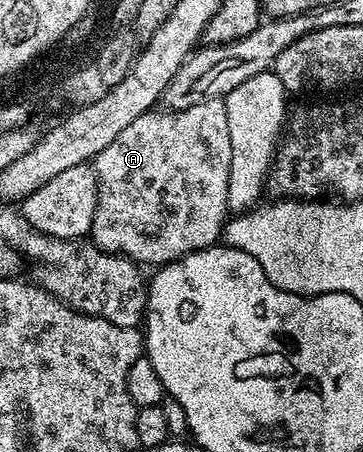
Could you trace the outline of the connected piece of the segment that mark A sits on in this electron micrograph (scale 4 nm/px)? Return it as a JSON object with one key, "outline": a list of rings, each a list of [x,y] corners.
{"outline":[[[225,98],[205,99],[200,101],[200,105],[188,105],[188,109],[179,111],[165,109],[145,111],[143,115],[136,117],[136,121],[132,121],[132,125],[127,125],[119,133],[116,141],[112,141],[112,145],[108,145],[108,149],[101,151],[92,160],[93,169],[98,174],[98,204],[96,213],[92,217],[89,238],[101,251],[110,251],[114,255],[126,255],[139,265],[171,263],[173,259],[183,259],[193,251],[215,246],[223,238],[224,224],[228,218],[228,173],[231,165],[232,141],[228,137],[228,113],[226,112]]]}

